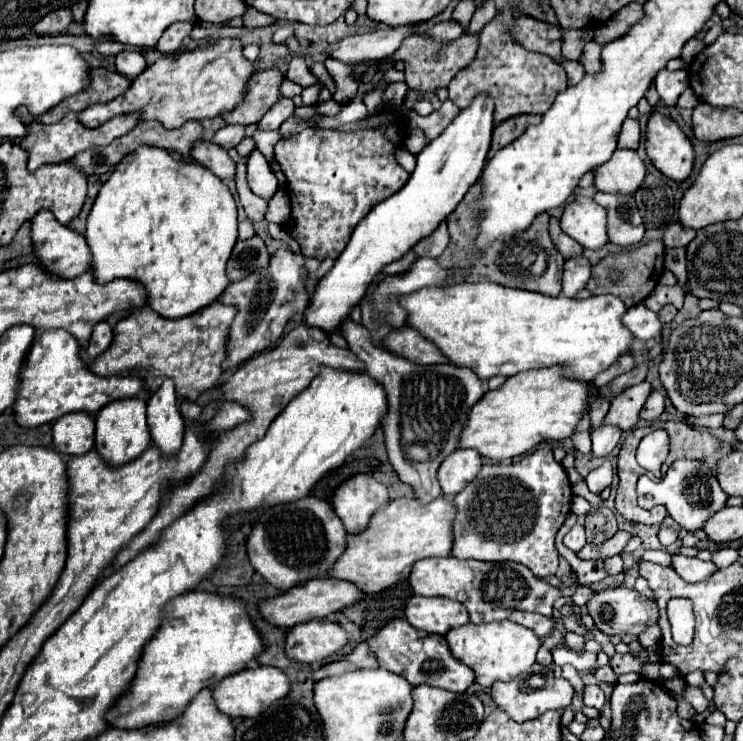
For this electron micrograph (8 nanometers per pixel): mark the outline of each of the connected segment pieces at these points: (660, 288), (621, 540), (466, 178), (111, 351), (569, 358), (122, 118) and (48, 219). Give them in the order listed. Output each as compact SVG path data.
M660 283L657 284L653 293L645 299L645 303L653 309L653 311L659 311L663 305L671 303L675 305L677 309L683 307L683 297L685 297L685 289L677 283L673 286L665 286Z
M617 531L611 539L607 539L607 541L601 543L601 545L591 545L591 543L585 545L585 547L577 553L577 557L579 557L579 559L601 559L601 561L603 561L603 559L607 559L607 557L621 555L631 537L633 537L633 535L627 533L627 531Z
M477 93L465 109L447 125L447 129L431 139L417 155L417 167L409 181L391 197L375 205L355 227L351 241L335 261L335 267L321 279L313 305L305 309L305 321L325 331L337 331L333 325L361 301L371 279L381 271L383 265L399 259L419 239L427 237L465 197L471 185L481 177L491 133L493 133L493 97Z
M219 299L181 319L165 319L151 307L143 307L115 325L111 347L91 363L91 369L101 377L135 375L137 371L145 379L147 391L155 391L165 377L173 377L177 393L195 401L223 375L221 363L227 357L229 331L235 315L237 307L225 305Z
M455 283L455 285L447 285L447 287L429 287L429 289L419 289L417 293L409 293L409 297L405 297L405 309L409 309L409 327L415 327L415 329L419 329L419 333L425 333L431 341L435 341L435 345L439 345L439 349L449 357L451 363L465 365L465 367L473 369L481 377L481 381L487 381L487 379L491 379L495 375L513 377L513 375L523 373L523 371L541 369L541 367L553 367L553 365L569 365L569 369L573 369L573 373L577 373L577 377L585 377L587 381L591 381L597 373L609 369L619 359L619 355L631 351L633 345L635 345L633 333L621 323L621 317L627 313L627 307L615 295L593 295L589 299L569 299L565 295L549 297L549 295L535 293L535 291L501 287L497 283Z
M25 106L18 107L15 114L29 129L29 135L25 139L17 139L17 143L23 149L29 151L29 163L27 163L27 169L29 171L35 171L37 167L47 165L47 163L63 163L63 161L71 159L73 155L77 155L77 153L81 153L85 149L97 147L97 145L109 145L113 139L129 133L137 125L137 121L139 121L139 113L127 113L127 115L119 115L119 117L113 117L109 121L105 121L97 129L89 129L89 127L85 127L77 119L77 113L65 115L55 125L43 125L43 123L39 123L39 121L36 121L36 117Z
M41 209L31 219L31 223L31 237L41 265L49 265L49 269L53 269L53 273L61 273L61 277L75 277L77 273L85 273L85 269L91 267L91 249L83 233L77 233L69 225L59 223L49 209Z

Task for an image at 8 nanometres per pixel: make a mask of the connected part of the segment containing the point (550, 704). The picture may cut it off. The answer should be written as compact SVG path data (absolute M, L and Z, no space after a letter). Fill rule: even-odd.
M535 663L529 673L523 673L523 675L519 675L513 681L495 681L493 687L491 687L491 695L493 695L493 701L501 709L505 709L515 721L527 721L527 719L539 717L541 713L545 713L549 709L565 709L567 705L571 705L575 689L573 689L573 685L567 679L555 677L555 673L549 671L549 667L543 667L543 665ZM535 673L539 673L539 675L545 677L545 685L539 687L539 689L523 689L523 685L527 685L527 679L531 675L535 675Z

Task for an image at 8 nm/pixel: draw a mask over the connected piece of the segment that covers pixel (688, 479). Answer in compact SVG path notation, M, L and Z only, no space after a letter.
M689 459L675 461L661 479L651 479L649 475L639 477L637 496L639 506L646 510L656 505L665 505L675 523L691 533L701 531L705 527L705 521L709 521L709 517L721 511L727 503L727 493L719 487L711 469L703 461L689 461Z

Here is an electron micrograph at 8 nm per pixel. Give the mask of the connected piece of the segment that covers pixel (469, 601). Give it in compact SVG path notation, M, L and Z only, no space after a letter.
M427 557L413 565L409 583L417 595L423 597L447 597L461 601L473 623L507 619L515 609L535 611L551 617L553 603L561 597L561 591L535 577L529 567L515 561L459 561L455 557Z

